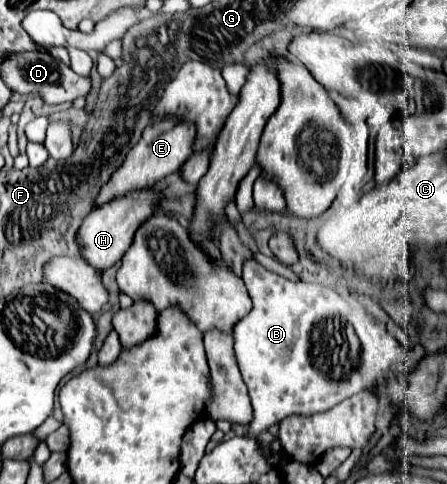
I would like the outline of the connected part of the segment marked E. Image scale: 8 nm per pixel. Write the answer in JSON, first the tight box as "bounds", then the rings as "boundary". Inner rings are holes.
{"bounds":[94,118,196,208],"boundary":[[[170,118],[160,122],[160,124],[146,126],[140,142],[128,152],[128,158],[124,160],[124,166],[120,166],[120,170],[116,170],[112,174],[112,178],[100,188],[100,194],[96,198],[94,208],[100,208],[100,206],[112,202],[112,198],[122,198],[128,192],[150,190],[152,186],[156,186],[156,182],[166,178],[168,174],[178,172],[178,168],[192,154],[194,136],[196,136],[196,130],[194,130],[192,124],[186,124],[186,122],[178,124],[176,120],[170,120]]]}

